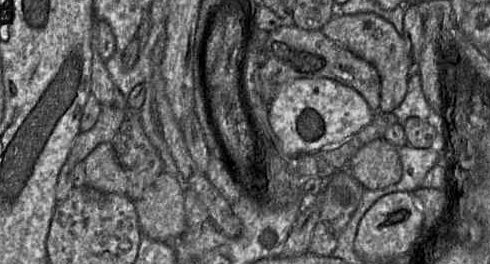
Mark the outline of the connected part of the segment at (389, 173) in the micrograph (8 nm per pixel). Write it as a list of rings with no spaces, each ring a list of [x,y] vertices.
[[[384,138],[375,139],[361,147],[349,161],[349,165],[341,170],[348,170],[365,189],[384,189],[397,183],[402,176],[398,147]]]

